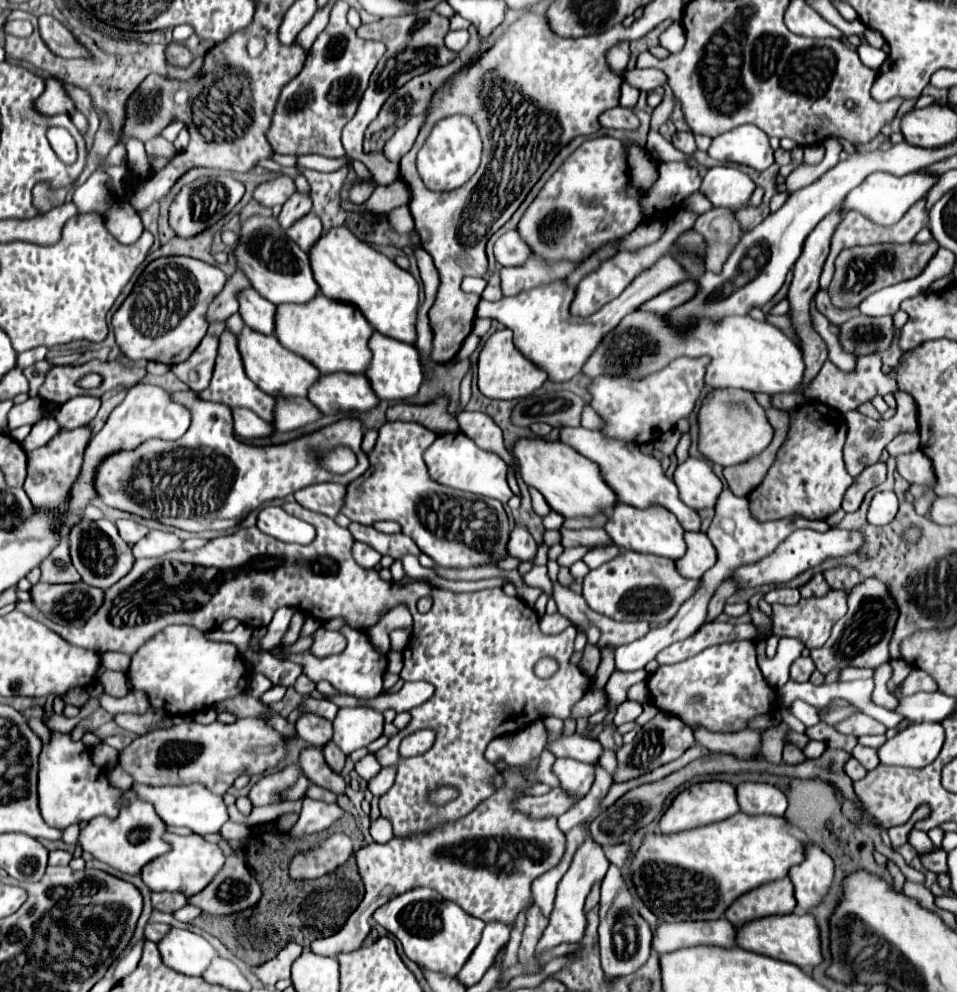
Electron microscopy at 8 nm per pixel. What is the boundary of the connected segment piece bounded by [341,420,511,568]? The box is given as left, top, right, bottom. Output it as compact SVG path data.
M387 422L379 428L379 438L375 448L369 454L369 470L353 480L347 486L347 496L341 512L351 520L359 524L375 524L379 520L395 520L401 524L403 534L407 534L423 554L433 558L433 562L439 568L471 568L471 566L485 566L485 564L497 564L507 556L507 542L509 542L509 530L511 522L501 502L493 498L483 498L471 492L453 490L447 486L441 486L433 482L427 474L427 466L423 460L423 452L435 442L437 434L429 432L425 426L417 422Z

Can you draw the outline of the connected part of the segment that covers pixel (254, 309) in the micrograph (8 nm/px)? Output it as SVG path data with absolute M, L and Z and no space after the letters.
M253 288L239 294L239 304L239 312L251 330L267 336L275 334L275 304L261 298Z

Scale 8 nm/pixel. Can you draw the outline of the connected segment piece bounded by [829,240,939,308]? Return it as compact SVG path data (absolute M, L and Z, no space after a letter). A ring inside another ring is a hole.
M927 242L927 244L875 244L875 246L855 246L849 250L843 250L835 260L835 276L829 286L831 302L837 308L855 308L865 300L869 294L919 276L933 254L937 252L939 244Z

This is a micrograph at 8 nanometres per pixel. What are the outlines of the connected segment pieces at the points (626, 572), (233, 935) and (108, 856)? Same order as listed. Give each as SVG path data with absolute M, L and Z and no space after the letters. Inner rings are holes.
M625 550L617 558L601 564L599 568L591 570L585 576L583 598L595 612L605 614L613 620L665 622L677 614L681 604L697 590L697 586L699 586L699 580L695 582L681 576L673 560Z
M265 832L253 836L249 844L249 870L263 888L263 898L255 908L237 912L233 916L201 916L193 920L195 926L217 936L235 956L239 956L249 966L261 966L275 958L277 952L289 942L297 942L303 948L315 938L335 934L343 928L355 904L361 900L365 888L359 876L355 856L339 870L315 878L315 880L293 880L289 876L289 846L285 840L269 836Z
M129 788L127 792L123 792L121 796L121 804L119 804L119 816L113 818L105 818L105 816L97 816L93 818L79 834L79 842L83 846L83 850L87 850L93 858L107 862L109 866L127 872L127 874L139 874L141 868L171 850L169 842L165 842L165 822L157 816L153 804L139 800L135 790Z

